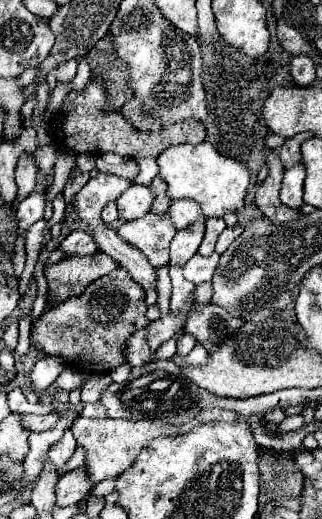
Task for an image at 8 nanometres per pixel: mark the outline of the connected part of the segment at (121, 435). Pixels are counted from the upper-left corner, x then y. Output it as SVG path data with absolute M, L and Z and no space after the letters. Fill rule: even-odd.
M206 408L204 410L204 418L194 418L186 424L170 424L164 420L112 420L108 416L104 418L84 418L78 416L74 420L74 424L70 426L70 430L74 432L74 438L78 440L78 446L82 446L86 450L86 460L84 460L84 470L90 476L92 484L98 484L106 478L118 476L124 470L130 468L130 464L136 460L136 456L140 454L142 446L158 436L174 436L174 434L186 434L190 432L194 426L202 424L202 422L212 422L212 420L234 420L234 412L230 410L222 410L222 408Z

